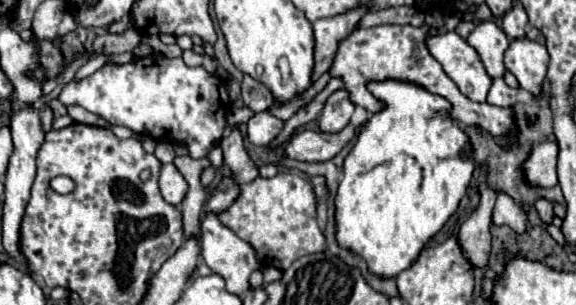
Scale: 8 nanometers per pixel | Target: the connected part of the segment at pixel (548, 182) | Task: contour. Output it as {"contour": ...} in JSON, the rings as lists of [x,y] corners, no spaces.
{"contour":[[[540,142],[530,150],[528,158],[522,164],[524,180],[530,186],[538,188],[552,188],[558,184],[556,178],[556,144],[554,142]]]}

